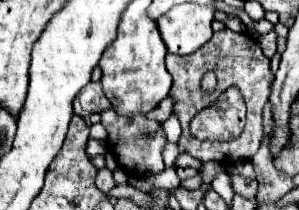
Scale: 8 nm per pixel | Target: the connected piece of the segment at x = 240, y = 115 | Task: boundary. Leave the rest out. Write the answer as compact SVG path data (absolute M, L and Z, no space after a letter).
M229 87L215 105L197 113L191 121L193 137L207 141L231 141L241 135L243 127L245 103L237 87Z

